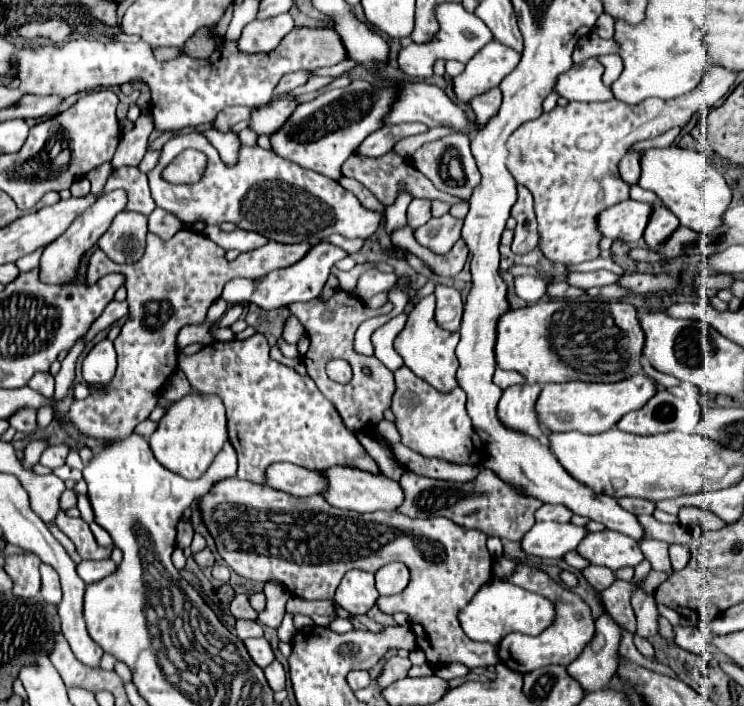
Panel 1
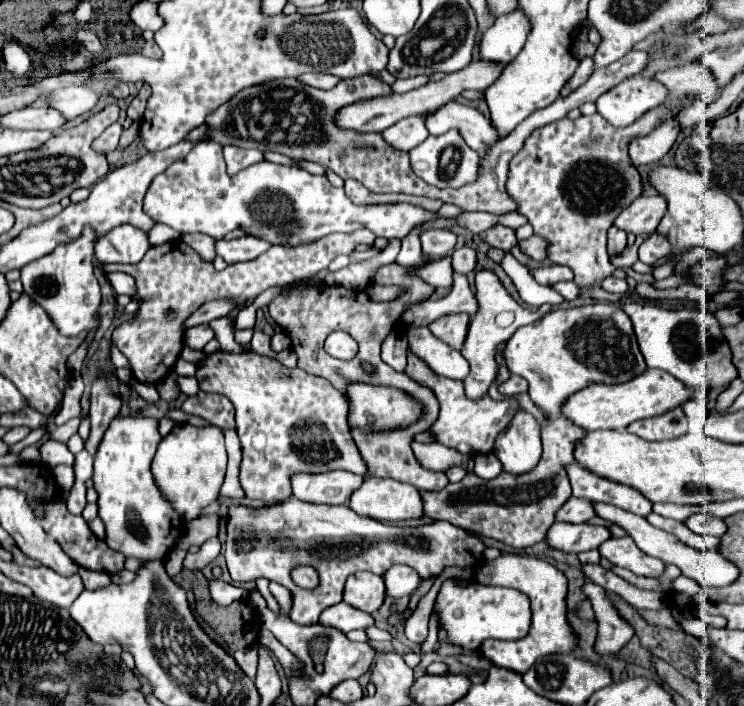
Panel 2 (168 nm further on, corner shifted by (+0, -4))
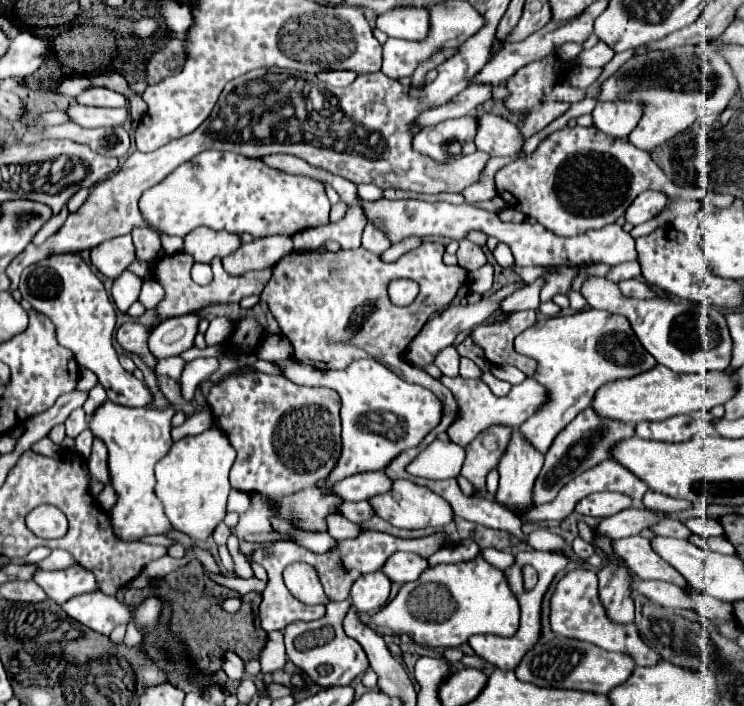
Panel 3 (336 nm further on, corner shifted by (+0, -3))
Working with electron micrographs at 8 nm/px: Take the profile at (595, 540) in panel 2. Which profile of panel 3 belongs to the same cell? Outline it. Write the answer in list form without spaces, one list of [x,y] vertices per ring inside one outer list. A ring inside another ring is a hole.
[[[625,509],[619,511],[613,517],[601,519],[601,523],[595,527],[595,533],[609,539],[623,539],[629,535],[637,535],[641,529],[647,529],[651,523],[659,521],[661,517],[647,509]]]

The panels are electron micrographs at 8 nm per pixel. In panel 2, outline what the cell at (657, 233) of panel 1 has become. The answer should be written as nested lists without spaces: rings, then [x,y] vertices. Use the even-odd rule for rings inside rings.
[[[653,232],[641,246],[639,246],[639,260],[645,264],[655,264],[657,260],[671,254],[671,244],[659,232]]]

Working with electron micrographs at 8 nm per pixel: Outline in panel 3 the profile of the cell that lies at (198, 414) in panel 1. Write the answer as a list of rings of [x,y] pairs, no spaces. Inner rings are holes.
[[[217,429],[189,435],[189,439],[179,439],[171,445],[169,453],[155,465],[155,493],[163,503],[173,529],[189,535],[193,541],[203,541],[213,533],[225,517],[225,503],[231,491],[229,471],[233,461],[235,451],[229,439],[225,439]]]

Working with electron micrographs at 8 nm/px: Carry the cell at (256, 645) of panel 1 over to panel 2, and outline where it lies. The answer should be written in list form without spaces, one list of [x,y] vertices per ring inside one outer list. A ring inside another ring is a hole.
[[[253,644],[249,648],[243,648],[243,650],[237,650],[233,654],[235,662],[239,664],[239,668],[249,676],[249,678],[255,678],[255,672],[257,672],[257,648],[259,644]]]

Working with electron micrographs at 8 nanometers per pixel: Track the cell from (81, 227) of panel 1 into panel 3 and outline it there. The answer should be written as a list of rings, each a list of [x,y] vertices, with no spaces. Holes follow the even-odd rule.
[[[61,253],[29,265],[21,273],[19,291],[33,309],[51,319],[57,331],[57,341],[73,351],[77,363],[97,375],[99,383],[107,391],[109,401],[125,407],[147,407],[151,403],[151,393],[145,383],[135,379],[135,375],[127,373],[119,365],[117,351],[113,347],[115,309],[109,303],[103,283],[81,255]]]

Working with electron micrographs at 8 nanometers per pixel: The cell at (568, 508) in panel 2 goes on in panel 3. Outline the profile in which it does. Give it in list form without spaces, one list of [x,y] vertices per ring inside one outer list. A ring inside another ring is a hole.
[[[593,493],[575,505],[575,513],[589,517],[609,517],[623,509],[629,509],[631,503],[633,501],[621,493]]]

